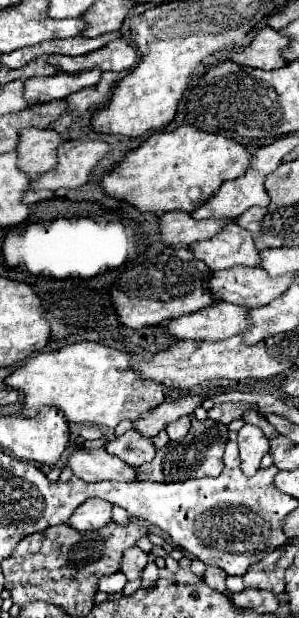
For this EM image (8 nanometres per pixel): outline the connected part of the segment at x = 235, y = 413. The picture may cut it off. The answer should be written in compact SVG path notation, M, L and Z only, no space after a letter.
M221 403L221 405L213 405L209 409L209 419L219 421L223 425L229 425L233 419L239 419L247 409L255 409L255 405L251 403Z

